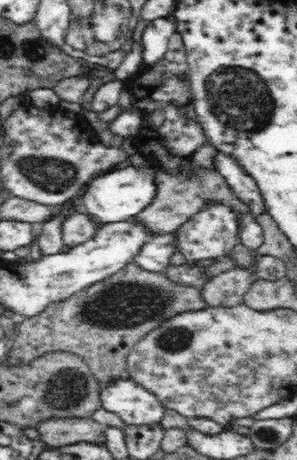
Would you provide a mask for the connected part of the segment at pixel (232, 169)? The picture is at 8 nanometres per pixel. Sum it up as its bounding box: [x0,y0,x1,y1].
[214,151,265,214]

